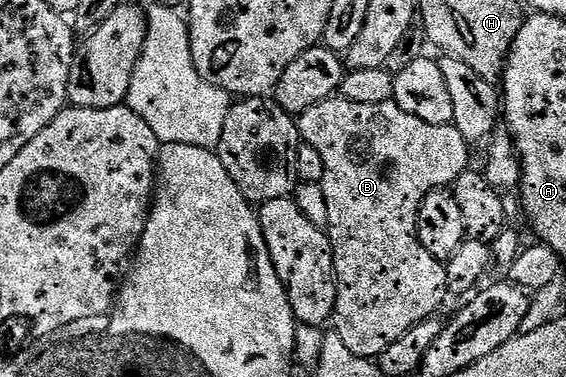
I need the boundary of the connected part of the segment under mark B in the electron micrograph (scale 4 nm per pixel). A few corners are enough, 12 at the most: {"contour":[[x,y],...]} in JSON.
{"contour":[[340,96],[323,156],[332,329],[364,358],[438,313],[417,213],[470,165],[456,126]]}

